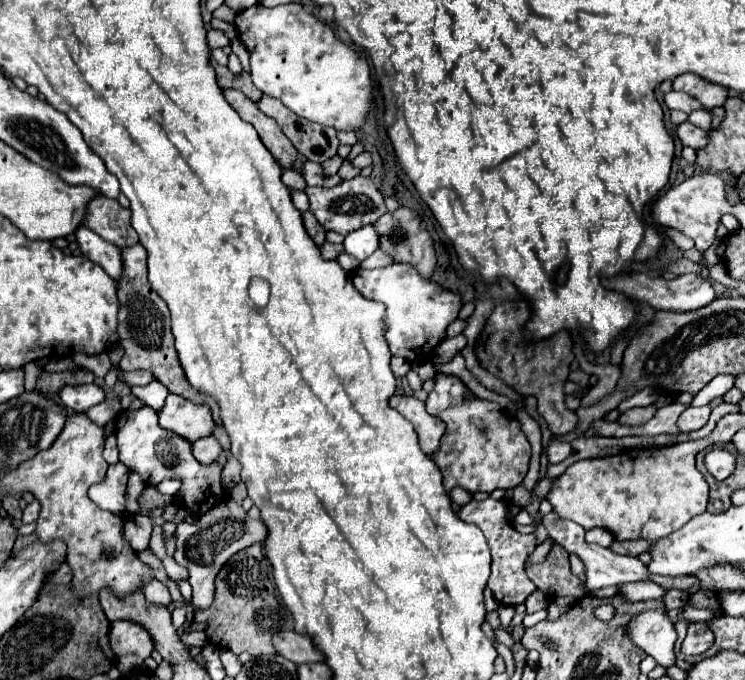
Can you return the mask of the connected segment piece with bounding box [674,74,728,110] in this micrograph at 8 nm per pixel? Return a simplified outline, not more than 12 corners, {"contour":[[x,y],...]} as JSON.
{"contour":[[696,74],[674,78],[682,90],[704,104],[706,110],[722,106],[724,86],[706,82]]}

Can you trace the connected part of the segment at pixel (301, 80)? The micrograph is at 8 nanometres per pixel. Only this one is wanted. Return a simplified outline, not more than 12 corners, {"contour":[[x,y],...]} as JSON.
{"contour":[[300,4],[236,14],[262,94],[358,130],[362,52]]}

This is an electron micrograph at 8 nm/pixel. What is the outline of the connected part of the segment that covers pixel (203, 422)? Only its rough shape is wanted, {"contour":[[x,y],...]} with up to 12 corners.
{"contour":[[168,394],[162,428],[190,442],[212,434],[210,408]]}

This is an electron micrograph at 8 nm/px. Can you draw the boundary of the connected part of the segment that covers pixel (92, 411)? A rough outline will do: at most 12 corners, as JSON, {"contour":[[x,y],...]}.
{"contour":[[106,398],[102,404],[88,408],[94,424],[106,426],[122,412],[120,400]]}

